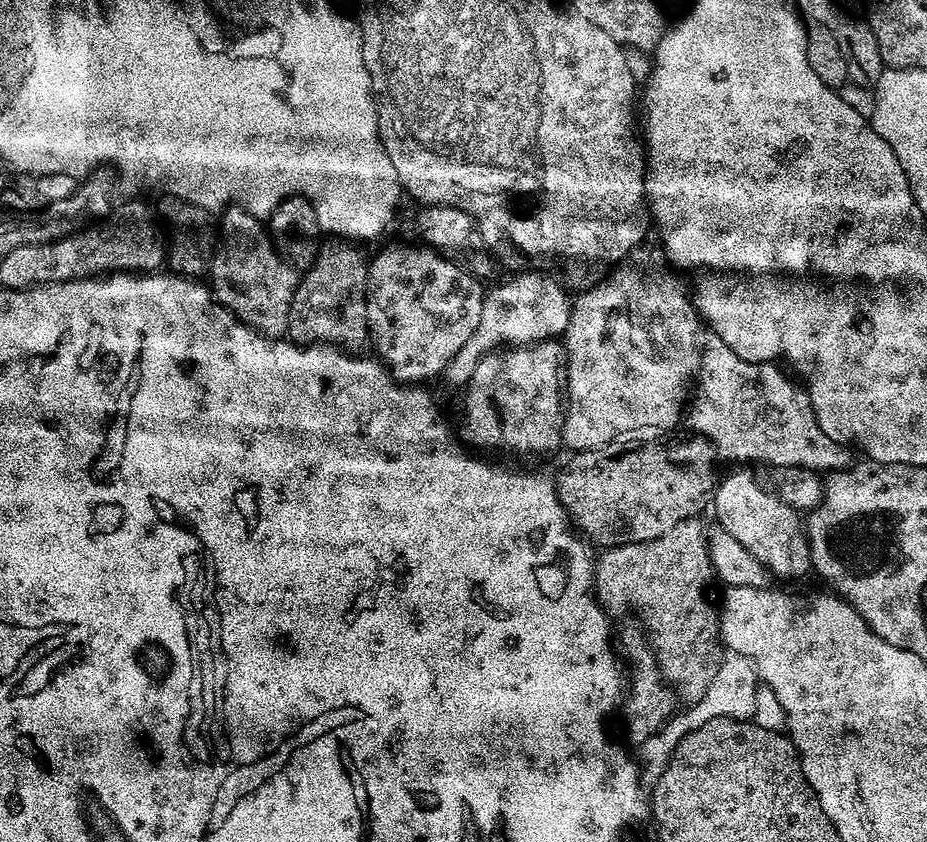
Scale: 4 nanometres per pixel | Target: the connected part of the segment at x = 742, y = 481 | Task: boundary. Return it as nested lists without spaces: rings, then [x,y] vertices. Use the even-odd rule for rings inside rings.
[[[732,472],[725,480],[723,477],[710,501],[711,507],[716,507],[715,523],[724,528],[726,534],[742,542],[742,546],[746,546],[746,550],[750,550],[750,554],[754,554],[773,577],[796,580],[812,568],[806,524],[793,505],[782,502],[779,495],[769,492],[748,472]]]

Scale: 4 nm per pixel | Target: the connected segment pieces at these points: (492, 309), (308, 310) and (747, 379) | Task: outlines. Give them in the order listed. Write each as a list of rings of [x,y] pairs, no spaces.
[[[524,272],[514,277],[509,284],[489,287],[482,302],[482,322],[478,322],[478,327],[462,345],[462,350],[450,358],[442,373],[443,379],[459,386],[467,385],[480,359],[501,346],[539,344],[542,340],[563,337],[572,317],[572,302],[573,297],[568,296],[567,290],[544,272]]]
[[[348,242],[321,247],[316,260],[300,276],[286,333],[293,344],[335,344],[345,350],[360,350],[369,343],[366,298],[370,260],[356,248]]]
[[[705,335],[698,379],[686,408],[687,431],[705,436],[721,457],[729,456],[732,460],[765,460],[768,464],[777,464],[780,470],[848,467],[854,460],[848,453],[851,451],[822,434],[807,391],[783,370],[772,362],[746,362],[746,358],[738,358],[722,338]]]

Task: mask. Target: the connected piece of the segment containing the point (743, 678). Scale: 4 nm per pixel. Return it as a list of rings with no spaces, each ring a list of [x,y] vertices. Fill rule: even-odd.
[[[737,652],[725,654],[722,658],[722,666],[718,666],[718,675],[714,677],[714,682],[710,682],[710,690],[706,690],[706,694],[702,694],[700,701],[685,707],[684,713],[681,711],[679,714],[673,715],[660,731],[639,741],[640,756],[638,755],[638,760],[642,765],[643,783],[648,786],[655,784],[656,779],[662,774],[662,770],[666,770],[666,762],[670,762],[678,742],[690,730],[698,730],[698,726],[704,726],[706,722],[722,716],[733,716],[735,720],[751,721],[756,715],[754,700],[759,689],[756,668],[750,662],[750,658]]]

